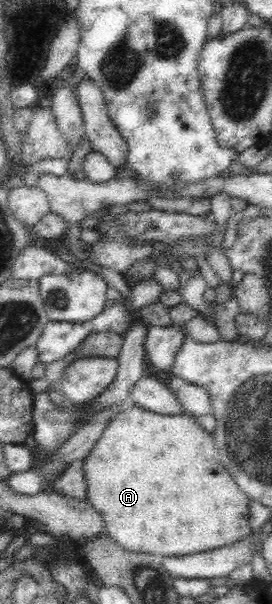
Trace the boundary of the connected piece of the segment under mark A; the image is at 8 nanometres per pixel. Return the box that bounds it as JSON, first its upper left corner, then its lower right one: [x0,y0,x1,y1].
[84,404,252,556]

